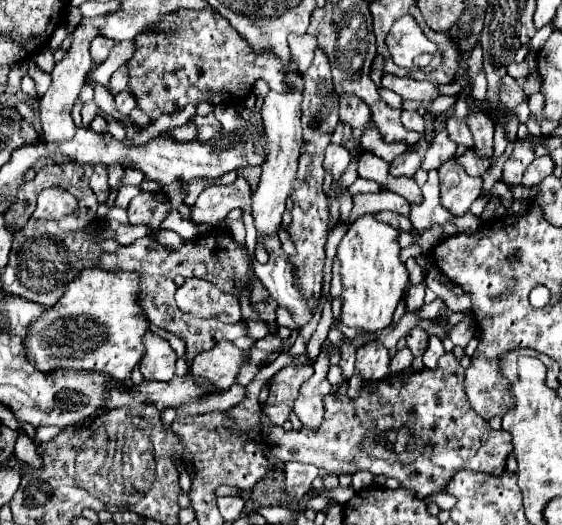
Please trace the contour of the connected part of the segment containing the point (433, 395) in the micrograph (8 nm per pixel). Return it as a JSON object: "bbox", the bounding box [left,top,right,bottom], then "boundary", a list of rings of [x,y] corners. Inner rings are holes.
{"bbox":[260,353,512,497],"boundary":[[[444,353],[442,359],[438,361],[436,369],[422,369],[422,371],[404,371],[406,375],[400,377],[400,373],[390,375],[378,383],[374,383],[374,391],[362,387],[360,395],[352,401],[346,395],[336,395],[336,387],[332,389],[334,393],[326,395],[324,399],[324,407],[326,407],[326,415],[324,415],[324,423],[314,431],[308,427],[302,429],[292,429],[292,431],[284,431],[280,425],[274,425],[268,415],[260,415],[260,439],[264,443],[268,443],[270,453],[288,463],[288,461],[298,461],[298,463],[310,463],[316,465],[320,469],[322,475],[334,473],[334,475],[352,475],[360,469],[366,469],[374,475],[386,475],[386,477],[394,477],[400,481],[402,487],[412,489],[414,493],[418,493],[418,497],[426,497],[432,493],[440,493],[442,487],[448,483],[448,479],[452,479],[452,475],[456,471],[462,469],[472,469],[472,471],[490,471],[490,473],[502,473],[506,467],[506,457],[512,451],[512,435],[508,433],[498,433],[494,429],[490,429],[488,421],[482,419],[472,407],[470,401],[466,399],[464,393],[465,369],[456,361],[456,357],[452,353]],[[402,425],[410,427],[410,433],[420,439],[422,443],[434,445],[432,449],[416,448],[414,450],[406,449],[404,453],[394,453],[390,449],[384,447],[384,435],[388,429],[400,429]]]}

